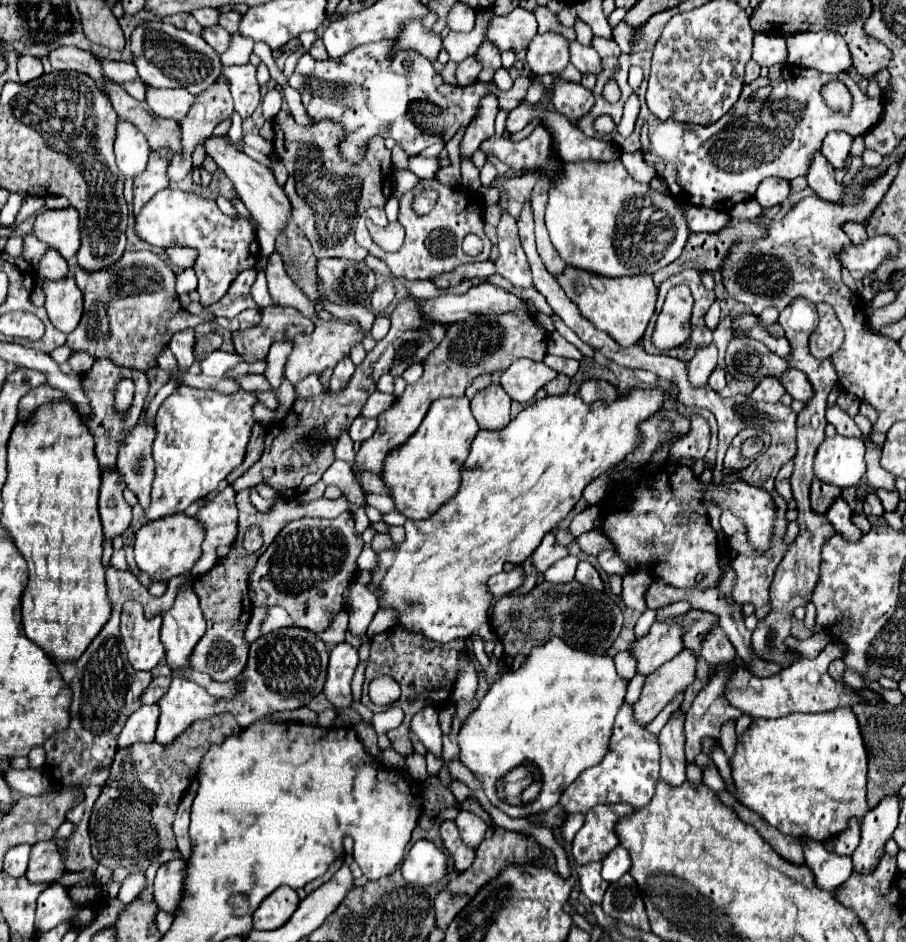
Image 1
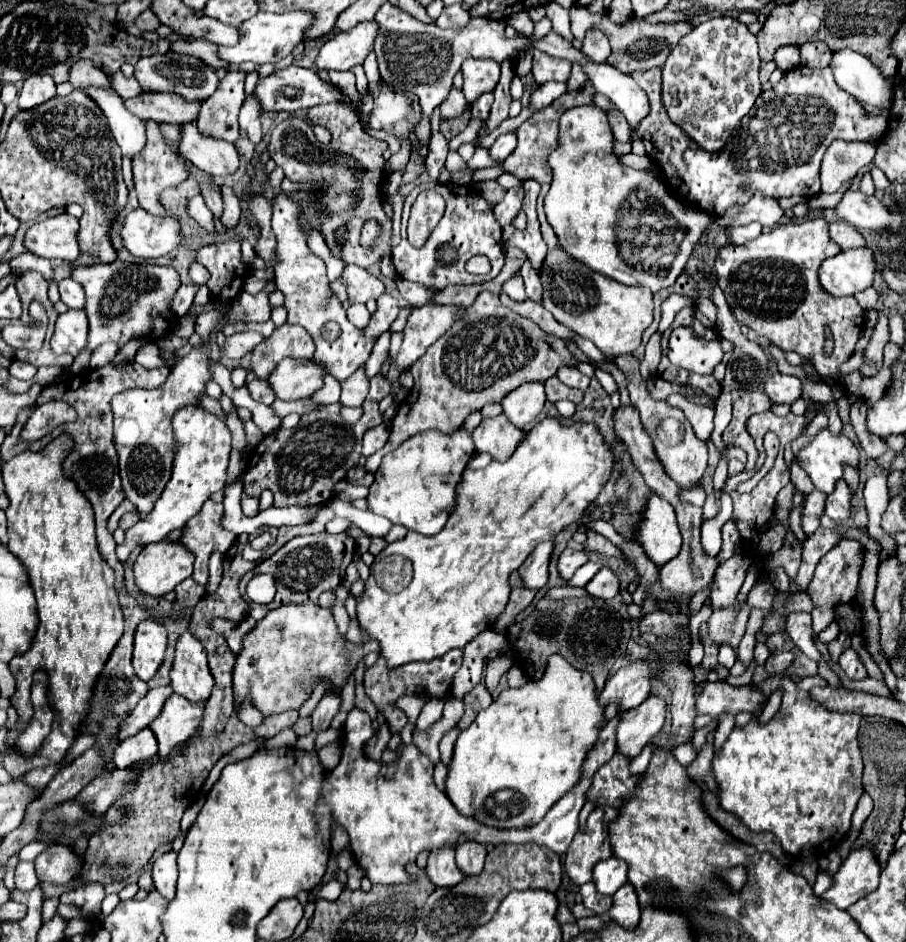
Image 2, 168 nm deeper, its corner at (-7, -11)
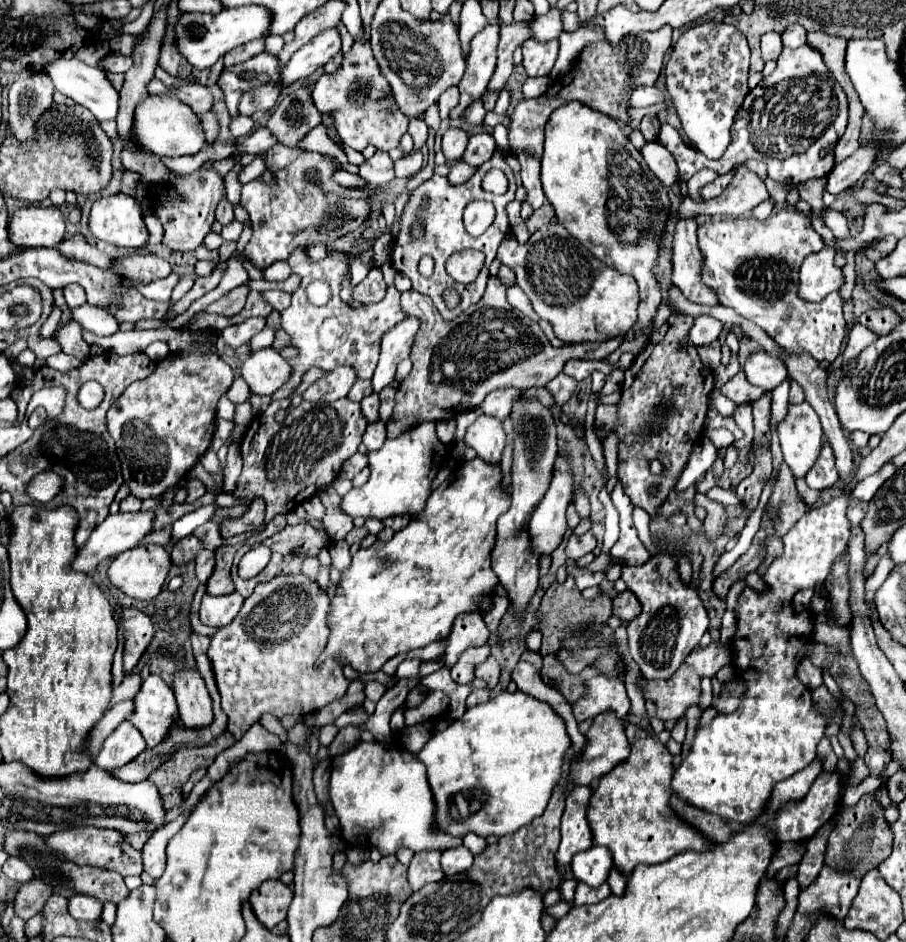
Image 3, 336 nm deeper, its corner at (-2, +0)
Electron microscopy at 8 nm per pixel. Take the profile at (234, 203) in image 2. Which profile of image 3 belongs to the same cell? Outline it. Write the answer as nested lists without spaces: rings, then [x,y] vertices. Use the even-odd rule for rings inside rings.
[[[234,220],[234,222],[230,222],[228,226],[222,228],[222,234],[220,234],[220,236],[222,236],[226,242],[238,242],[242,230],[244,230],[244,226],[242,226],[238,220]]]

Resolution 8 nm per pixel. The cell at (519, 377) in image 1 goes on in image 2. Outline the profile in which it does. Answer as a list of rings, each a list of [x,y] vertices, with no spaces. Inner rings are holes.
[[[523,383],[515,391],[503,397],[501,401],[503,413],[511,419],[513,425],[523,429],[527,423],[531,423],[539,411],[545,405],[545,385],[535,383]]]

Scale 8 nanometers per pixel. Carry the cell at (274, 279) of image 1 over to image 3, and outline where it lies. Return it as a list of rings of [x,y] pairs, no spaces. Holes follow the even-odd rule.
[[[290,274],[290,278],[286,278],[286,280],[282,280],[282,282],[276,282],[274,284],[274,288],[278,288],[278,290],[284,290],[284,292],[294,292],[294,290],[298,290],[298,286],[300,286],[300,278],[298,276],[294,276],[294,274]]]

